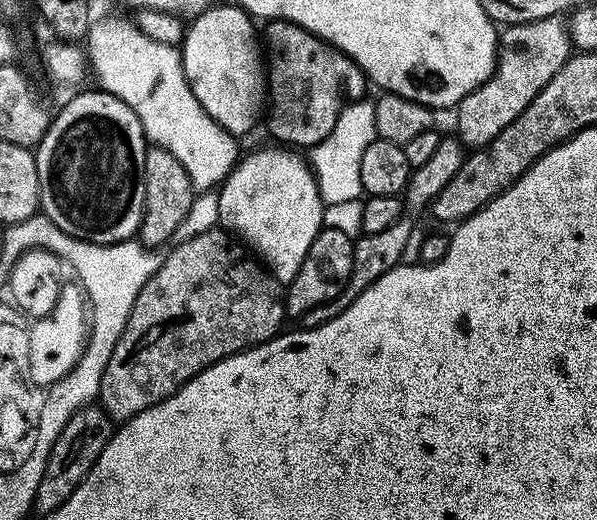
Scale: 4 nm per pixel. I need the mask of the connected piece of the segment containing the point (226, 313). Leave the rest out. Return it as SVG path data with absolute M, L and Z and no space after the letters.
M206 227L200 235L178 241L175 246L167 257L161 258L158 270L136 295L124 331L102 374L105 404L111 418L119 422L168 399L181 385L218 361L279 336L282 320L288 314L283 286L229 232Z

